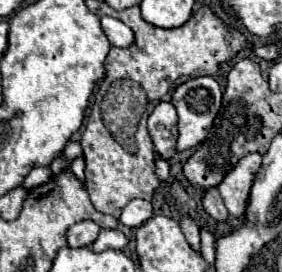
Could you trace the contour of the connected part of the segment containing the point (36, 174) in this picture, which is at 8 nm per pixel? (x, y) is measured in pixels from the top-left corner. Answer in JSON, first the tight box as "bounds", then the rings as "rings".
{"bounds":[22,166,53,190],"rings":[[[36,166],[30,170],[30,174],[26,176],[22,186],[28,190],[36,188],[52,179],[53,173],[50,172],[50,166]]]}

